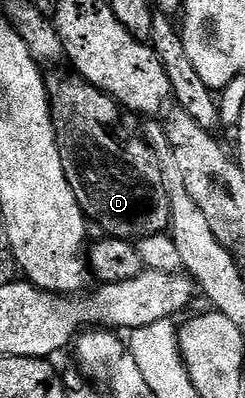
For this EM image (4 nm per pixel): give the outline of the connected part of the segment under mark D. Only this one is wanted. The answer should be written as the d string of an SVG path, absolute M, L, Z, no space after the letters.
M55 68L46 73L47 97L51 99L51 117L55 119L55 135L64 155L65 174L84 216L88 221L95 223L96 220L107 231L104 233L108 237L117 240L138 242L147 236L166 233L171 226L171 203L158 158L141 137L126 136L118 128L121 108L113 97L95 88L76 71L61 69Z

